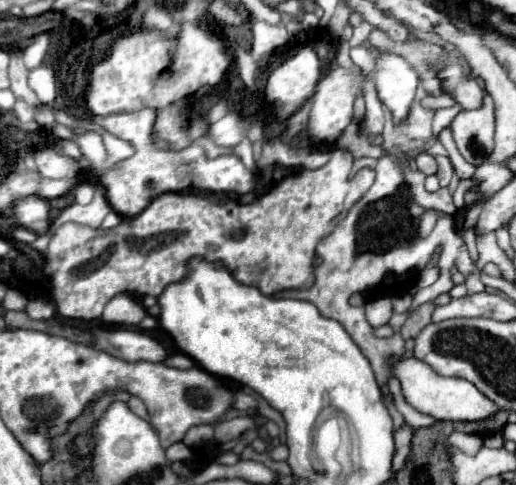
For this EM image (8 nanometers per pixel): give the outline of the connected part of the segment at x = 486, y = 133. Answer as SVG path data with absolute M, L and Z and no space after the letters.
M486 92L478 110L460 110L450 124L454 142L466 162L486 162L494 150L494 100Z

